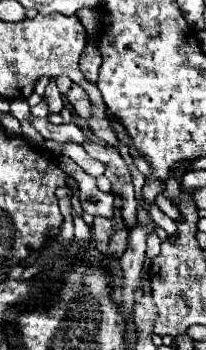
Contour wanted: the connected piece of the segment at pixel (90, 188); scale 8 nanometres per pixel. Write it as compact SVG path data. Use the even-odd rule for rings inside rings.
M59 156L59 168L67 172L79 186L79 202L81 208L93 216L113 216L113 194L103 194L95 186L95 178L89 176L85 170L81 170L71 158Z

